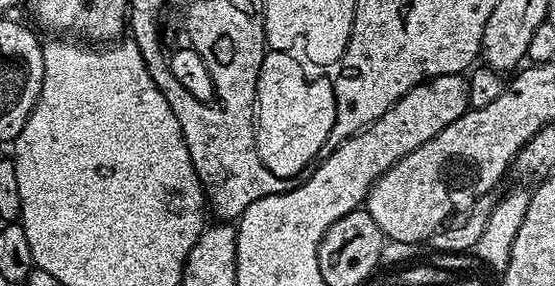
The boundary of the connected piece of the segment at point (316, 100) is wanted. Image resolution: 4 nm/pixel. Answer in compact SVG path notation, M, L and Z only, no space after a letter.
M265 55L257 78L257 152L263 165L267 165L275 177L284 179L296 180L330 142L326 136L326 123L333 115L331 81L328 77L313 79L301 75L302 69L293 63L293 59L285 59L285 55Z

